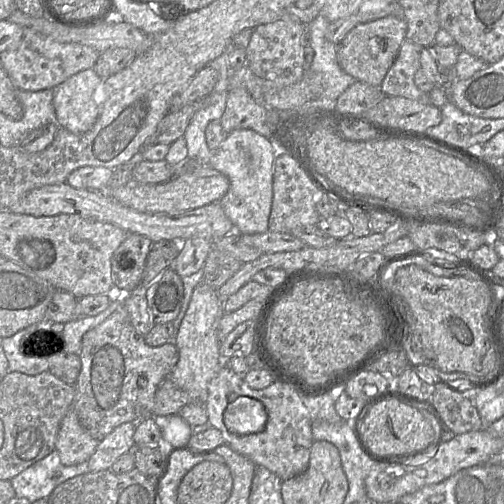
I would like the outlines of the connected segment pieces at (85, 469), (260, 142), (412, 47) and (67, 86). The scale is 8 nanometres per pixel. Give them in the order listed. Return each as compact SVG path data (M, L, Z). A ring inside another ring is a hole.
M56 450L28 467L10 480L16 497L26 498L31 503L48 499L53 490L61 483L76 476L90 472L88 462L74 466L61 463Z
M237 129L228 134L220 146L212 151L209 166L224 174L230 182L226 195L219 201L226 216L231 220L234 231L243 235L253 235L268 231L268 220L271 211L273 195L273 166L274 160L280 152L280 144L272 135L267 138L251 129Z
M405 39L380 87L386 96L427 102L427 93L422 92L414 81L422 49L422 46Z
M90 68L53 89L53 106L60 128L82 134L94 125L102 106L102 83L95 69Z

